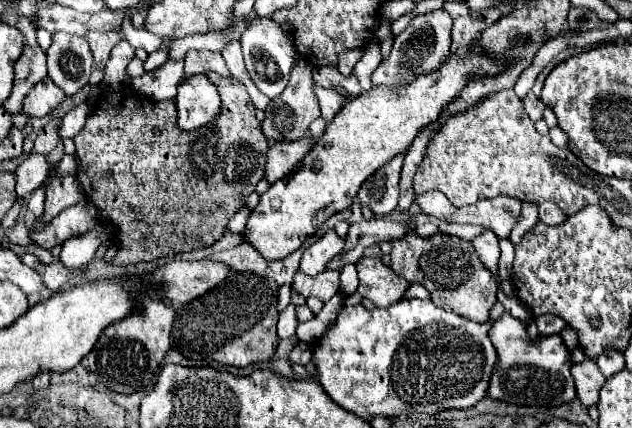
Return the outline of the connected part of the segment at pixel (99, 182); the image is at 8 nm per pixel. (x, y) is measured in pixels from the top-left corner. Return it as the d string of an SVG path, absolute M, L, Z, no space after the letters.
M208 73L208 79L218 87L220 91L220 97L222 97L222 111L220 115L216 117L218 121L214 121L212 125L206 125L202 129L196 129L196 131L182 131L178 129L178 117L176 117L176 105L172 101L154 101L154 99L148 99L148 97L138 97L134 93L134 89L120 89L120 91L112 91L108 93L100 105L92 111L92 115L88 117L86 125L82 127L82 131L74 137L74 143L76 143L76 157L78 157L78 163L80 163L80 169L78 169L78 179L84 187L84 193L86 197L94 203L94 207L98 209L98 215L102 221L110 221L114 227L116 227L116 241L118 241L118 249L116 249L116 255L108 261L112 265L136 265L136 263L142 263L142 261L166 261L166 259L172 259L180 253L186 253L186 251L196 251L196 249L204 249L204 247L210 247L214 245L222 233L226 231L226 223L228 219L234 217L234 213L238 213L244 203L246 203L246 197L256 189L256 183L264 177L264 167L266 167L266 151L268 151L268 141L262 133L262 127L260 127L260 121L256 119L256 107L246 91L246 87L238 81L238 79L226 79L226 77L220 77L218 73Z

